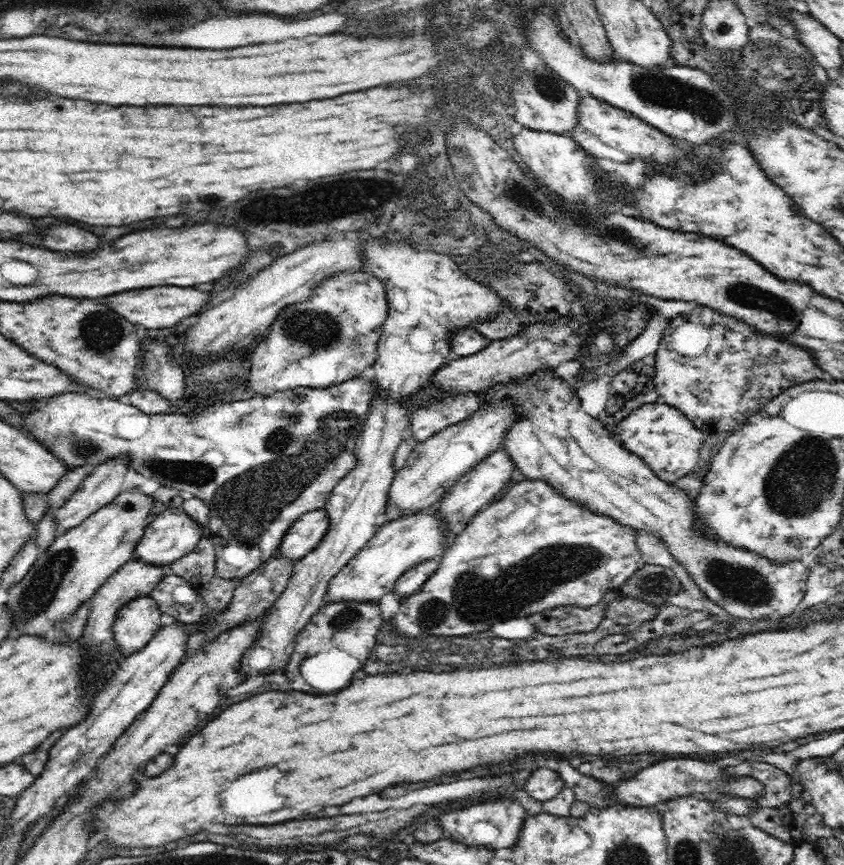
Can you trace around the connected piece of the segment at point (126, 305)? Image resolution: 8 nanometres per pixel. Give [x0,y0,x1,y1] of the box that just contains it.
[104,286,208,328]

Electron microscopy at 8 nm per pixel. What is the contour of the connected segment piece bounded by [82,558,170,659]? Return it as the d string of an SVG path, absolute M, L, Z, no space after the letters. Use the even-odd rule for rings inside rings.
M136 558L126 562L121 566L108 580L100 586L91 598L90 614L86 621L84 629L84 646L88 646L88 650L92 650L92 654L100 654L106 656L106 659L112 656L117 643L115 642L114 631L112 630L116 614L118 610L126 602L130 602L134 598L150 595L154 587L170 573L170 566L152 566L147 562L142 562Z

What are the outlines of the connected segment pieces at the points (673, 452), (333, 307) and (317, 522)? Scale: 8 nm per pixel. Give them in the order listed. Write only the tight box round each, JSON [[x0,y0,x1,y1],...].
[[618,398,709,484],[247,270,388,396],[277,508,329,561]]

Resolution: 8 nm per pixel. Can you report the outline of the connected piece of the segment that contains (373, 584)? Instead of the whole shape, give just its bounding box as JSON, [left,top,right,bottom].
[327,507,446,602]

